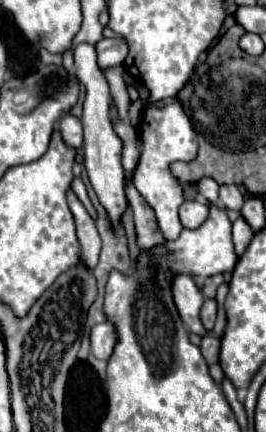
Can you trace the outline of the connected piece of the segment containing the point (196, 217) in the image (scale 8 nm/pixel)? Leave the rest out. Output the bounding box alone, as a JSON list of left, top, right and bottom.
[180,200,208,228]

